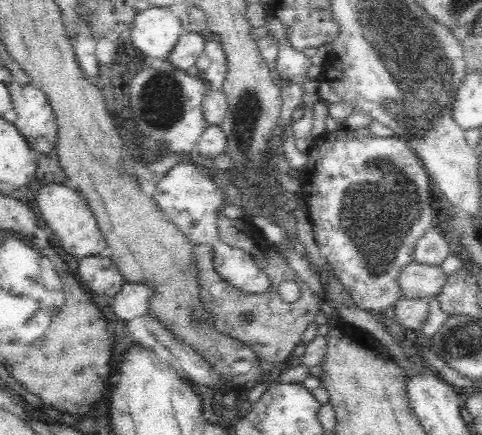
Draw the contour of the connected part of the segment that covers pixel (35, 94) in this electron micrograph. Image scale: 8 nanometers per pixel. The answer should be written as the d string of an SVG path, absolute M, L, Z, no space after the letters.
M35 83L11 93L16 118L13 125L37 154L48 154L57 146L57 124L46 95Z

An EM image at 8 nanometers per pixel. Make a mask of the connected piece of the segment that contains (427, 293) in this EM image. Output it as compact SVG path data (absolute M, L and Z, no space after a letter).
M415 261L398 276L398 286L404 298L429 299L436 296L446 282L441 267L423 266Z

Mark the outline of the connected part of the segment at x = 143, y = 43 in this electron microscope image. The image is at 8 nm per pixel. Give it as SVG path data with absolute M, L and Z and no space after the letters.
M151 6L134 17L127 34L138 52L166 60L181 33L180 19L170 12L170 7Z

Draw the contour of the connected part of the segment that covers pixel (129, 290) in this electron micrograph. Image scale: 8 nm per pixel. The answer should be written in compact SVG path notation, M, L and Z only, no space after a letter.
M128 283L109 298L109 308L116 320L127 323L136 316L148 313L148 301L153 295L153 288L148 285Z

